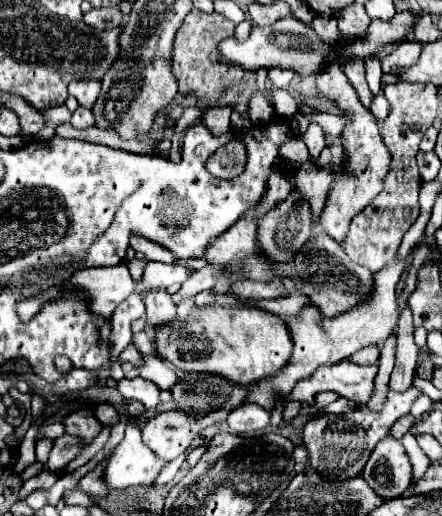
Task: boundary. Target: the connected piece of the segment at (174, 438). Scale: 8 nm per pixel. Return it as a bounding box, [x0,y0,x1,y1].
[142,408,228,462]

